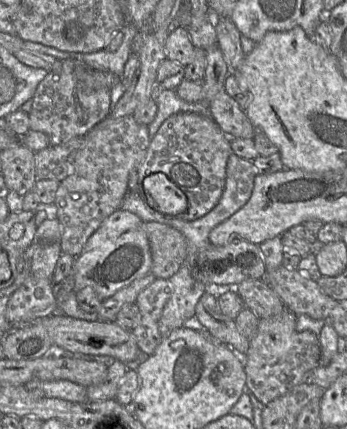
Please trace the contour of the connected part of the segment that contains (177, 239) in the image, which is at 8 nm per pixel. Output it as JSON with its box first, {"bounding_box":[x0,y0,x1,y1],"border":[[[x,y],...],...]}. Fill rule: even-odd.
{"bounding_box":[142,222,186,279],"border":[[[144,222],[142,229],[150,245],[151,272],[156,278],[169,279],[186,259],[186,237],[177,229],[159,222]]]}

